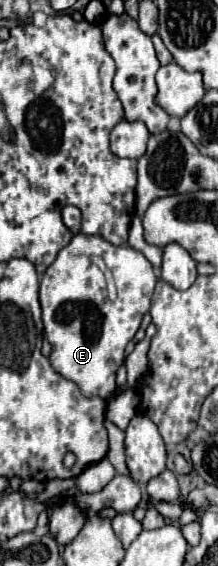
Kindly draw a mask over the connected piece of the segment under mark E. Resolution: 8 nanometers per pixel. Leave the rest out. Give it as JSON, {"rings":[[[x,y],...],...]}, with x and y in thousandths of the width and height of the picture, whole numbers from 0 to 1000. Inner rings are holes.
{"rings":[[[349,413],[349,417],[330,420],[330,428],[266,445],[266,456],[220,470],[220,477],[202,481],[202,488],[193,488],[193,495],[183,495],[193,569],[202,569],[211,597],[220,597],[220,604],[239,608],[239,625],[229,625],[229,643],[239,643],[239,650],[248,650],[266,661],[284,661],[294,668],[349,675],[385,700],[459,700],[459,703],[477,703],[477,707],[505,707],[505,703],[532,696],[532,654],[541,654],[550,643],[569,640],[569,615],[578,615],[578,608],[615,597],[615,590],[633,587],[642,569],[651,569],[651,558],[661,558],[661,555],[679,551],[679,544],[688,544],[688,527],[697,527],[697,516],[706,516],[716,498],[725,498],[725,491],[716,491],[706,470],[697,470],[633,442],[606,442],[596,435],[523,435],[523,431],[505,431],[495,424],[477,424],[477,420],[459,420],[459,417]],[[459,470],[514,470],[514,523],[495,519],[495,491],[486,491],[486,484],[477,484],[477,477],[468,477]]]}

